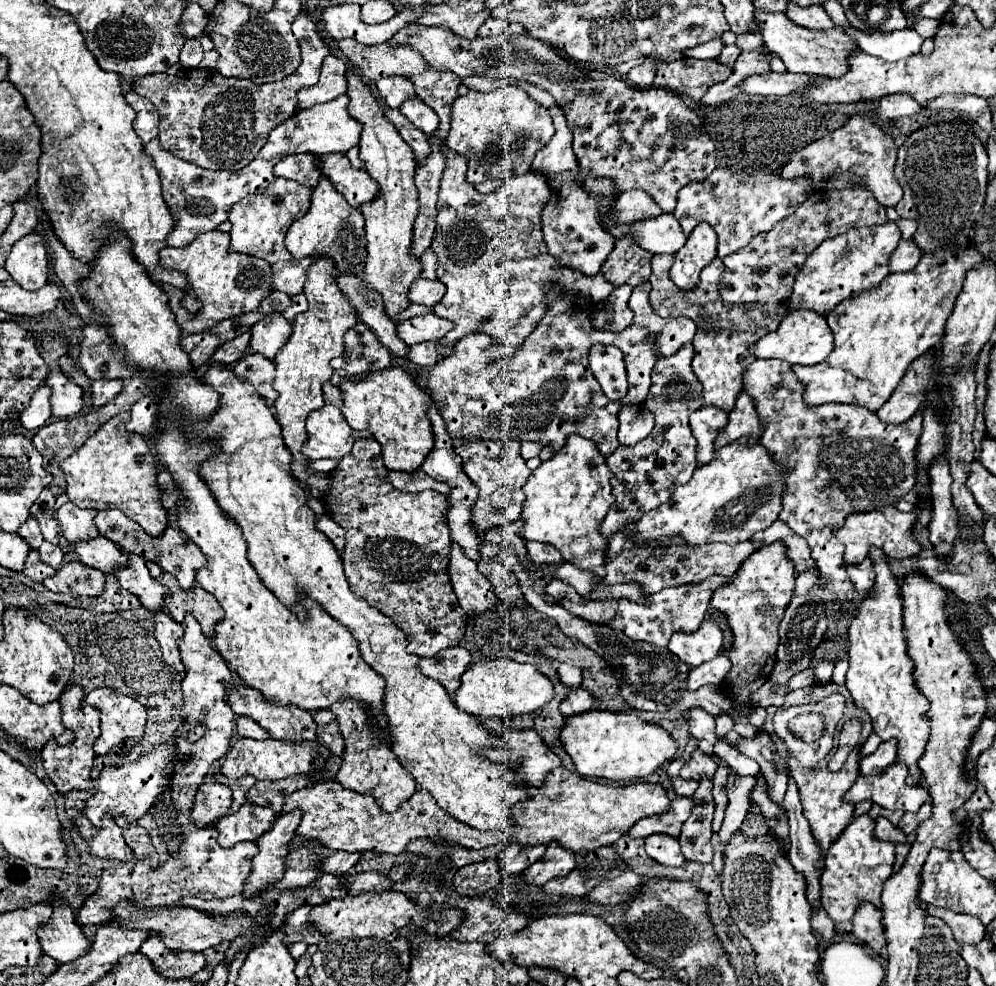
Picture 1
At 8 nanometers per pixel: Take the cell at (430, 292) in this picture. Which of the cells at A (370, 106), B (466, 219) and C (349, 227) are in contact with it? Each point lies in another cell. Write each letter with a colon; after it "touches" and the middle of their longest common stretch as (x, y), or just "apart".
A: touches (409, 288)
B: touches (443, 294)
C: apart

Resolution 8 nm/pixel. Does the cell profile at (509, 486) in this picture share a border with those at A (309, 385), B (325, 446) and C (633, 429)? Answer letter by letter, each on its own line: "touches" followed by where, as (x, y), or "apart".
A: apart
B: apart
C: apart

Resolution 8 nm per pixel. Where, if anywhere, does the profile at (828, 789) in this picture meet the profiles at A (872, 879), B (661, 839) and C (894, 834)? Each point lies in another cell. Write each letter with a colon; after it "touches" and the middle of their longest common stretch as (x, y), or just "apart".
A: touches (838, 835)
B: apart
C: apart

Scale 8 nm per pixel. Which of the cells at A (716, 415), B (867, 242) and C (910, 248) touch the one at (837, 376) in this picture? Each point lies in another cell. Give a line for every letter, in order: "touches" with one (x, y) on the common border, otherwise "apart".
A: apart
B: touches (858, 293)
C: touches (908, 270)

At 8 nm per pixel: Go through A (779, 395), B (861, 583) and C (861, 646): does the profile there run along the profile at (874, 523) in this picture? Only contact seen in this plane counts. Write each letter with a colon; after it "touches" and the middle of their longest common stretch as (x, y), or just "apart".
A: touches (845, 520)
B: touches (856, 563)
C: touches (878, 548)

